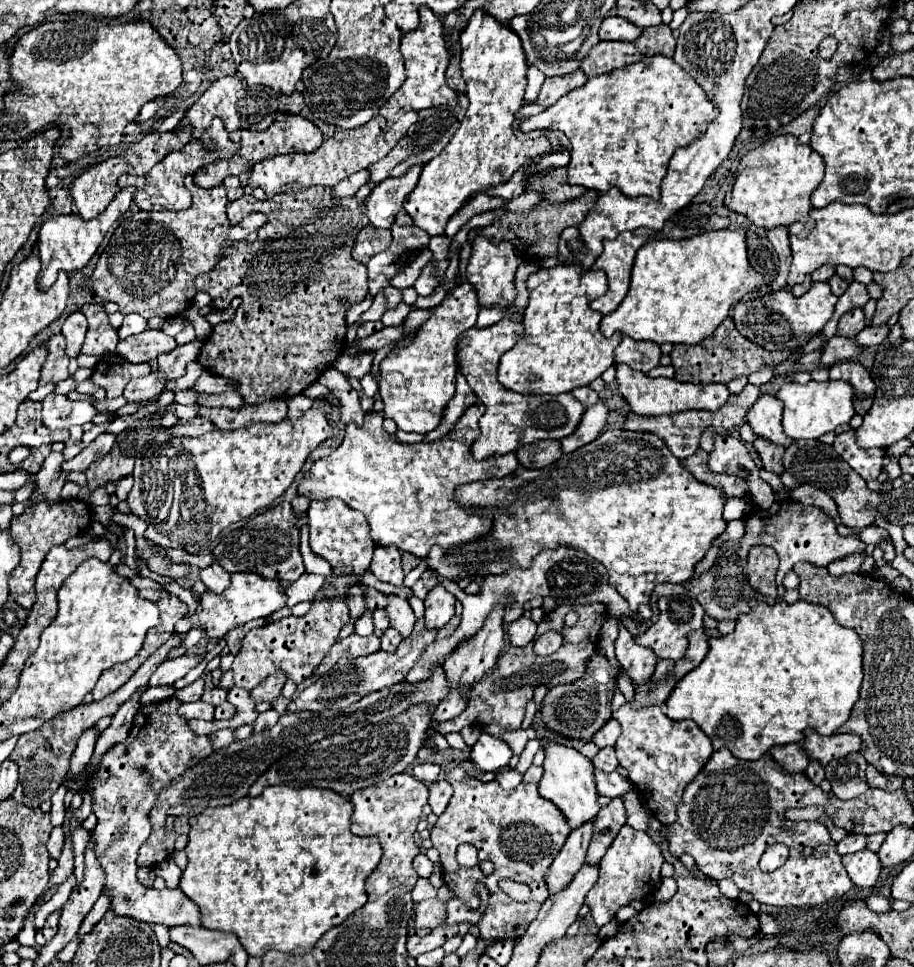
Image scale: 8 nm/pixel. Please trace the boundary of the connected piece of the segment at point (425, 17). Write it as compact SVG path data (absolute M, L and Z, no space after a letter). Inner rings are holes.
M420 7L420 27L402 37L400 53L404 55L406 61L406 81L394 93L394 97L390 97L386 105L380 109L380 115L386 117L388 129L406 111L420 111L420 109L456 103L456 91L452 91L446 85L446 77L444 77L448 67L448 53L446 53L446 43L442 39L442 21L432 13L432 9Z

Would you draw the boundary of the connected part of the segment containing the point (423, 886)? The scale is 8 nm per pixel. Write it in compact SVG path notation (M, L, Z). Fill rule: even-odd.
M418 879L416 887L414 887L414 893L412 893L412 899L414 899L416 903L420 903L420 901L424 901L424 899L432 899L432 897L436 897L436 895L438 895L438 891L436 891L436 887L432 887L430 881L426 881L426 879Z

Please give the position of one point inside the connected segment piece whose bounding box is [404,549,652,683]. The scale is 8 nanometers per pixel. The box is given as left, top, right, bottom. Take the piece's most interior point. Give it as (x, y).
(572, 578)

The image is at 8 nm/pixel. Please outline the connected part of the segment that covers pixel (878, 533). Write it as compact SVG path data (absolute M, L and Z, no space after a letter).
M868 527L868 529L862 529L860 533L858 533L858 537L864 541L864 543L872 543L872 545L878 545L878 543L882 543L882 541L886 541L886 539L890 539L890 533L886 531L886 529L882 529L882 527Z

